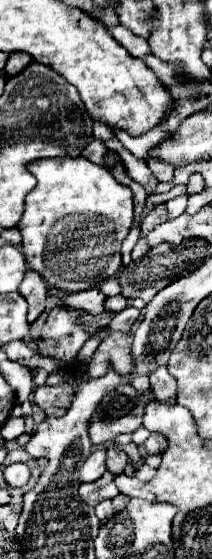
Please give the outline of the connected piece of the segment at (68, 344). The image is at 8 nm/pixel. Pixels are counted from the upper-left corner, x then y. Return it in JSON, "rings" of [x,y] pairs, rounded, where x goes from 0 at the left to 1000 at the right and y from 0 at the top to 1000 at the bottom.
{"rings":[[[255,547],[226,558],[217,580],[189,597],[189,633],[236,633],[292,648],[292,658],[330,665],[368,665],[368,655],[349,651],[358,630],[387,623],[387,615],[415,608],[434,594],[462,590],[462,583],[500,583],[528,569],[528,558],[491,558],[481,565],[434,565],[387,558],[396,580],[358,580],[368,562],[311,555],[302,547]]]}

